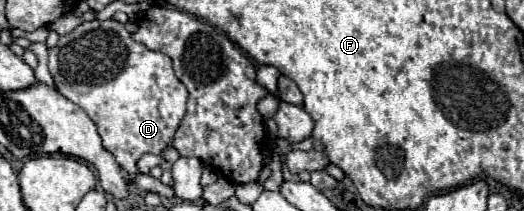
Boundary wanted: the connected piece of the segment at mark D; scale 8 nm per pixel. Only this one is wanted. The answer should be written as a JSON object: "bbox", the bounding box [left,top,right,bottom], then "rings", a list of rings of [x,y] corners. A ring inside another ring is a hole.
{"bbox":[48,19,188,183],"rings":[[[94,19],[90,23],[78,25],[74,31],[62,35],[56,43],[56,47],[50,49],[50,61],[48,69],[52,73],[52,79],[56,83],[56,89],[82,107],[88,117],[98,127],[98,133],[102,137],[102,147],[110,151],[118,163],[128,173],[128,181],[134,183],[140,175],[138,171],[138,159],[146,153],[162,153],[168,149],[174,141],[174,131],[178,131],[184,115],[186,115],[186,99],[188,91],[182,85],[182,81],[174,75],[172,61],[160,53],[150,51],[146,45],[132,39],[132,35],[126,31],[122,23],[116,19]]]}

